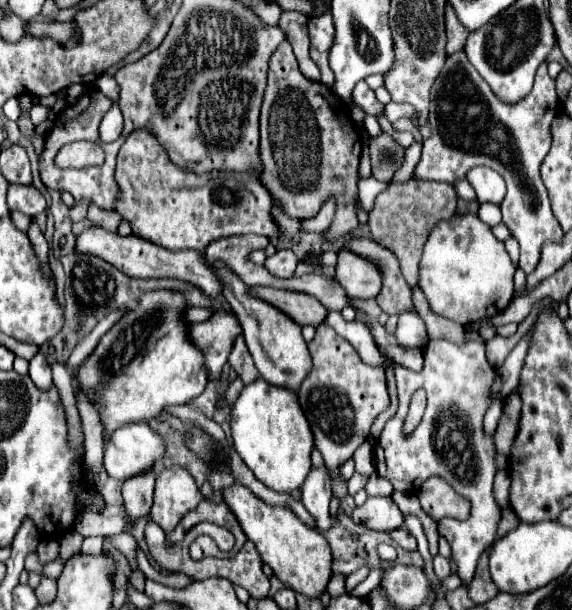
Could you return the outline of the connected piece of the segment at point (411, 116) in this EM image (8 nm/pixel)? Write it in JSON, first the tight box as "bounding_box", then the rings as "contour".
{"bounding_box":[386,102,418,128],"contour":[[[396,102],[386,104],[386,118],[388,118],[392,124],[398,122],[400,118],[408,118],[408,120],[412,120],[412,124],[418,128],[416,110],[414,110],[410,104],[396,104]]]}

